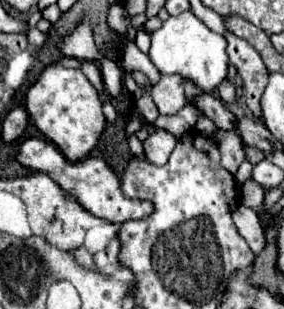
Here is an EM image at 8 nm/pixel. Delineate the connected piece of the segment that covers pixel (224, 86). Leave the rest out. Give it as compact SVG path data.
M224 80L224 82L218 86L218 92L220 92L220 100L222 100L222 102L226 102L226 104L232 104L232 102L236 100L234 86L232 86L228 80Z

